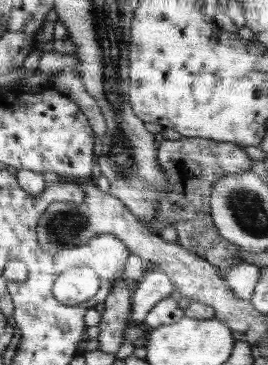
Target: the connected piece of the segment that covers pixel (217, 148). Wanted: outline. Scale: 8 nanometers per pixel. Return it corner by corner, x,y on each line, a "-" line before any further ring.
190,137
163,139
159,148
159,164
171,186
170,192
159,198
159,213
155,214
155,221
149,224
149,230
160,234
168,226
172,226
178,238
176,243
214,264
219,268
221,276
240,265
243,260
240,255
242,250
219,233
211,214
210,202
220,177
228,174
234,176
238,170
250,170
248,154
238,148
238,145
229,142

